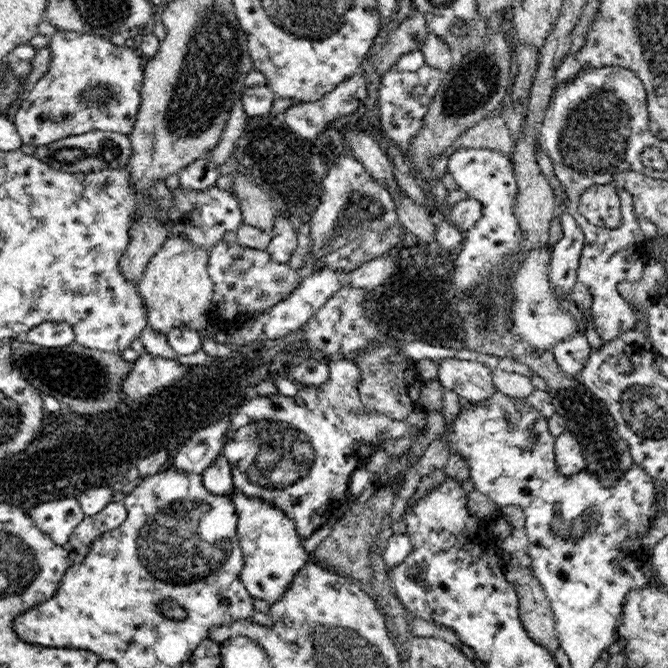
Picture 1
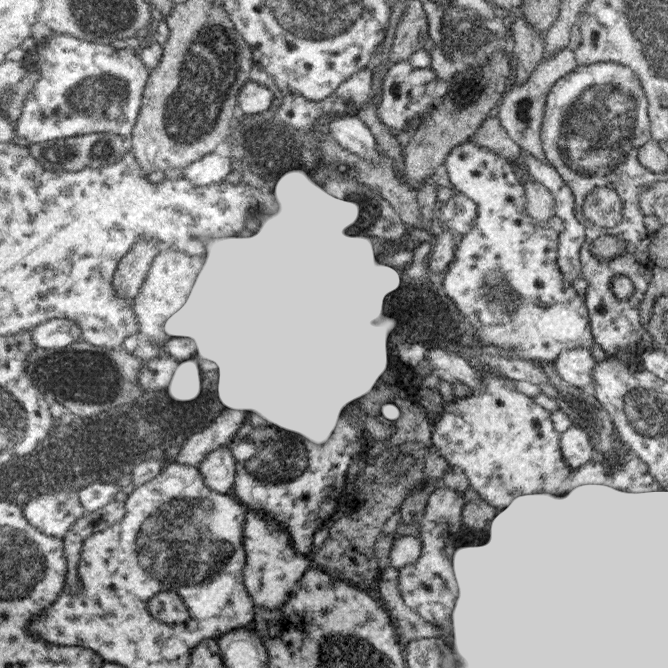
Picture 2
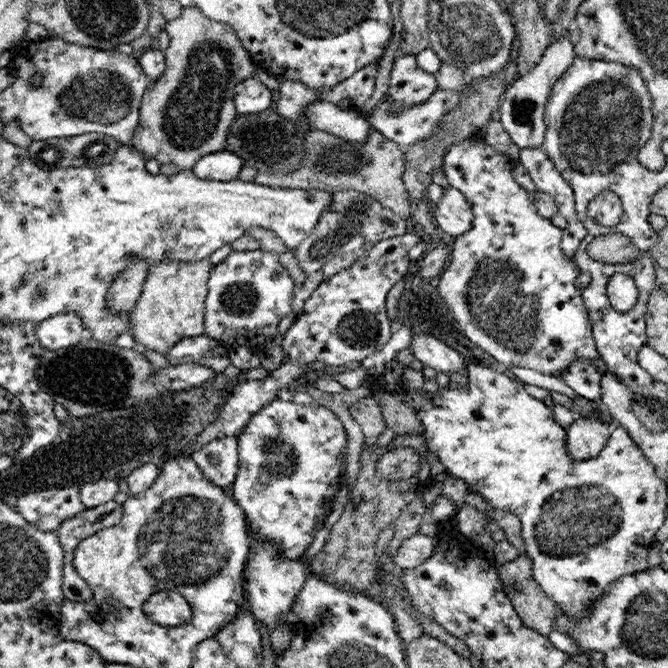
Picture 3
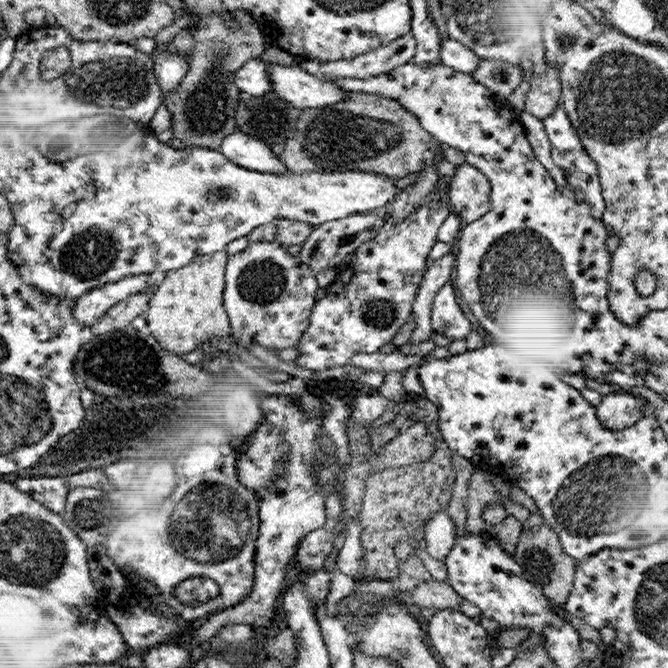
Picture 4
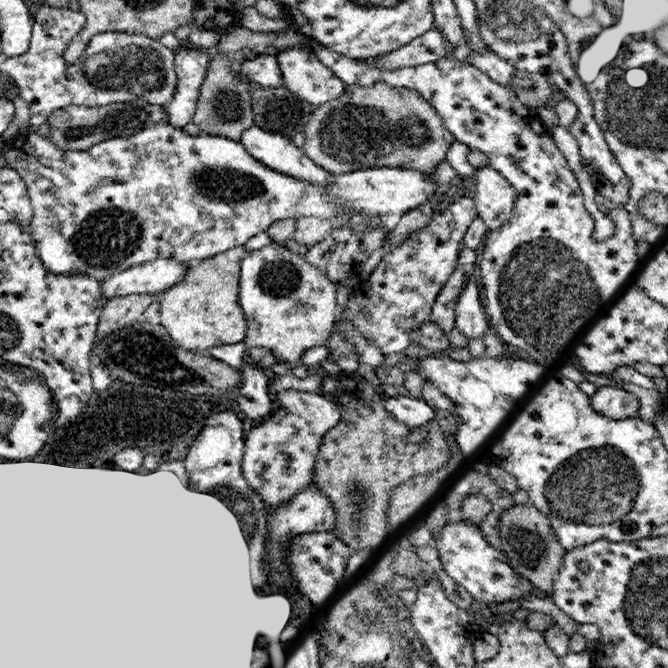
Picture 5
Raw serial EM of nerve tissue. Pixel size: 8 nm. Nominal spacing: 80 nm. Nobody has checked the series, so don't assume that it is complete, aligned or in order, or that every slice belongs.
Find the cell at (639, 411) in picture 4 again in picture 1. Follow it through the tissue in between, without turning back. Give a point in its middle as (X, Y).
(569, 453)

